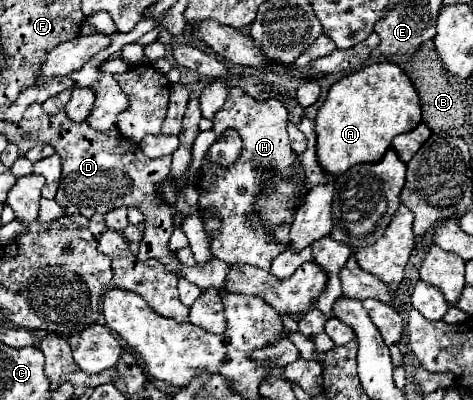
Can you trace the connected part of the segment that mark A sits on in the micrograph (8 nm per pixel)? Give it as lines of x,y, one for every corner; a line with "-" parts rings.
372,63
336,81
320,105
316,115
318,163
324,171
340,175
356,163
380,161
390,149
390,141
420,121
420,99
408,75
396,63

